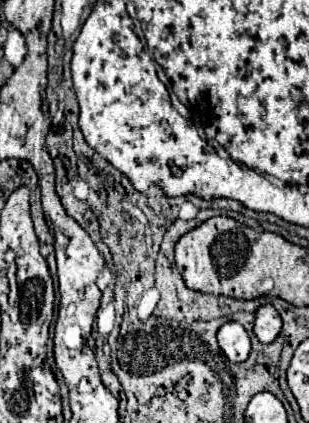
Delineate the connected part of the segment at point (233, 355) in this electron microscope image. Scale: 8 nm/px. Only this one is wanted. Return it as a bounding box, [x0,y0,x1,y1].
[218,322,250,362]

